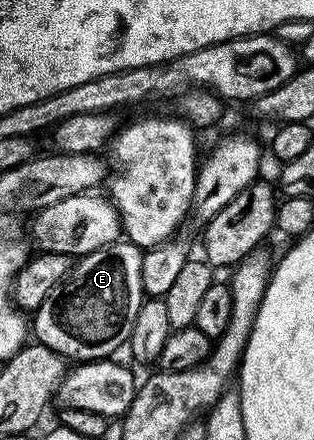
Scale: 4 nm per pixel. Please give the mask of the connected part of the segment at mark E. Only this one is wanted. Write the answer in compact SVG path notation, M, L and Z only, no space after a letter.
M118 239L99 251L91 251L85 257L78 257L69 266L69 273L49 294L47 299L31 317L31 333L40 344L60 357L73 363L103 361L114 356L117 348L124 346L135 327L135 315L139 315L141 302L146 300L143 291L142 249L128 239Z

